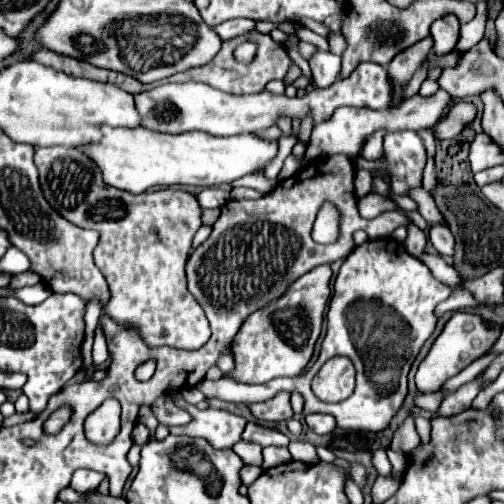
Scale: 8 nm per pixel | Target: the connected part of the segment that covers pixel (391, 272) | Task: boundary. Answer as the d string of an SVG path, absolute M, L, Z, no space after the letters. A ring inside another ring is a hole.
M392 238L368 240L356 246L352 254L340 266L334 280L334 294L328 310L328 332L322 342L322 350L312 368L298 378L276 378L260 386L234 384L232 380L212 381L204 379L197 388L207 399L219 398L226 402L264 402L276 396L276 392L300 392L306 400L304 414L324 412L336 418L342 430L366 430L380 432L388 426L390 418L400 410L406 396L408 370L430 338L436 326L434 308L452 294L452 288L438 282L432 272L412 258L402 244ZM334 354L348 356L358 372L358 386L354 394L342 402L330 404L314 396L310 382L320 366Z

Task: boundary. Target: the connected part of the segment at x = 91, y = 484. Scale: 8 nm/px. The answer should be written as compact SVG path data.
M80 468L80 470L76 470L76 472L72 474L70 488L74 488L76 492L88 492L88 490L96 490L102 480L104 480L104 474L94 472L94 470Z

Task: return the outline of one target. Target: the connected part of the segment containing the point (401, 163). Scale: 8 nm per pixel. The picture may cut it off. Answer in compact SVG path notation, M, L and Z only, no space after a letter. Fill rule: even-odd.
M412 130L388 132L384 136L384 160L380 162L360 160L360 162L362 164L358 166L356 160L356 170L384 168L392 178L392 190L396 194L406 194L410 188L420 186L420 174L424 170L426 150L420 136Z

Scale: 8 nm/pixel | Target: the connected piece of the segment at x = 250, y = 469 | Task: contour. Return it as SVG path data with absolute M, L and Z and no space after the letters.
M246 465L240 471L240 478L242 478L242 484L245 486L250 486L256 478L258 478L263 472L259 466Z

